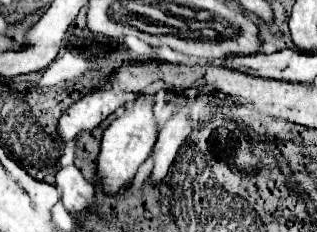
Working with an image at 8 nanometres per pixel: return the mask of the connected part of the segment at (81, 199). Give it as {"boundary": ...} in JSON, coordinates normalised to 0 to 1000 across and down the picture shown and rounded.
{"boundary":[[[208,716],[177,759],[177,810],[189,828],[189,871],[221,922],[284,922],[297,897],[297,784],[271,776],[240,716]]]}

